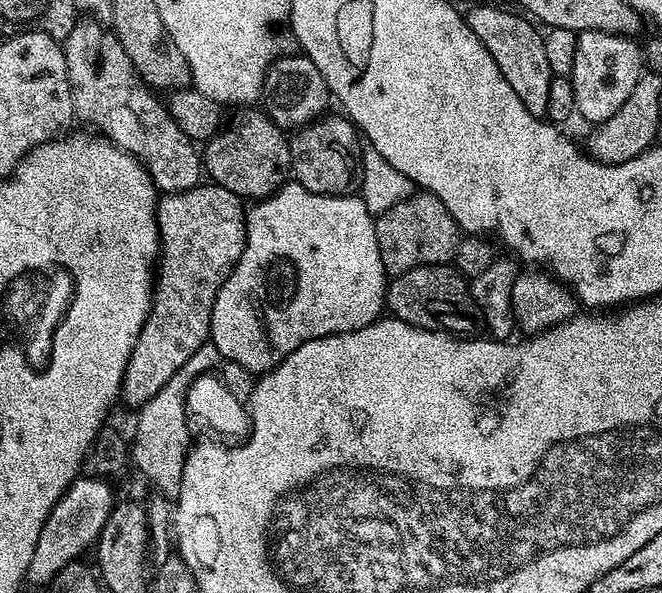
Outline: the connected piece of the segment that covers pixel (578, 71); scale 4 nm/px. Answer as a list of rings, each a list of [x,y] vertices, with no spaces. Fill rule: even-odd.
[[[581,32],[575,40],[570,79],[574,86],[576,116],[595,126],[618,114],[622,102],[630,98],[630,90],[634,90],[646,61],[641,45],[636,45],[637,41],[630,36],[620,36],[616,32]]]

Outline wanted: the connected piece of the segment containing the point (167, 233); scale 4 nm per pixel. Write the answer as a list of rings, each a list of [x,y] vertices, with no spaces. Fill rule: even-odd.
[[[201,182],[185,192],[172,192],[157,199],[156,228],[160,231],[160,255],[152,308],[124,371],[122,400],[132,410],[150,402],[194,350],[209,343],[216,295],[230,278],[238,258],[242,258],[248,233],[246,208],[241,197],[230,190]]]

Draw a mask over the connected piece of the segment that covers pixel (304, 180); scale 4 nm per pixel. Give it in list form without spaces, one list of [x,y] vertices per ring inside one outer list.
[[[324,114],[299,129],[289,139],[291,175],[295,183],[323,196],[350,196],[362,179],[362,137],[355,124],[343,114]]]

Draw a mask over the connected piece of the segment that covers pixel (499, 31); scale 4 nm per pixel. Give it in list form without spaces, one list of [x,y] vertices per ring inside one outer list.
[[[480,4],[466,12],[466,19],[478,42],[486,46],[489,57],[496,63],[499,76],[504,79],[505,84],[514,89],[518,98],[522,98],[522,106],[526,106],[530,114],[544,118],[546,101],[550,95],[550,82],[554,75],[552,60],[548,57],[544,36],[539,32],[541,29],[531,19],[525,18],[519,11],[516,12],[495,8],[492,4]]]

